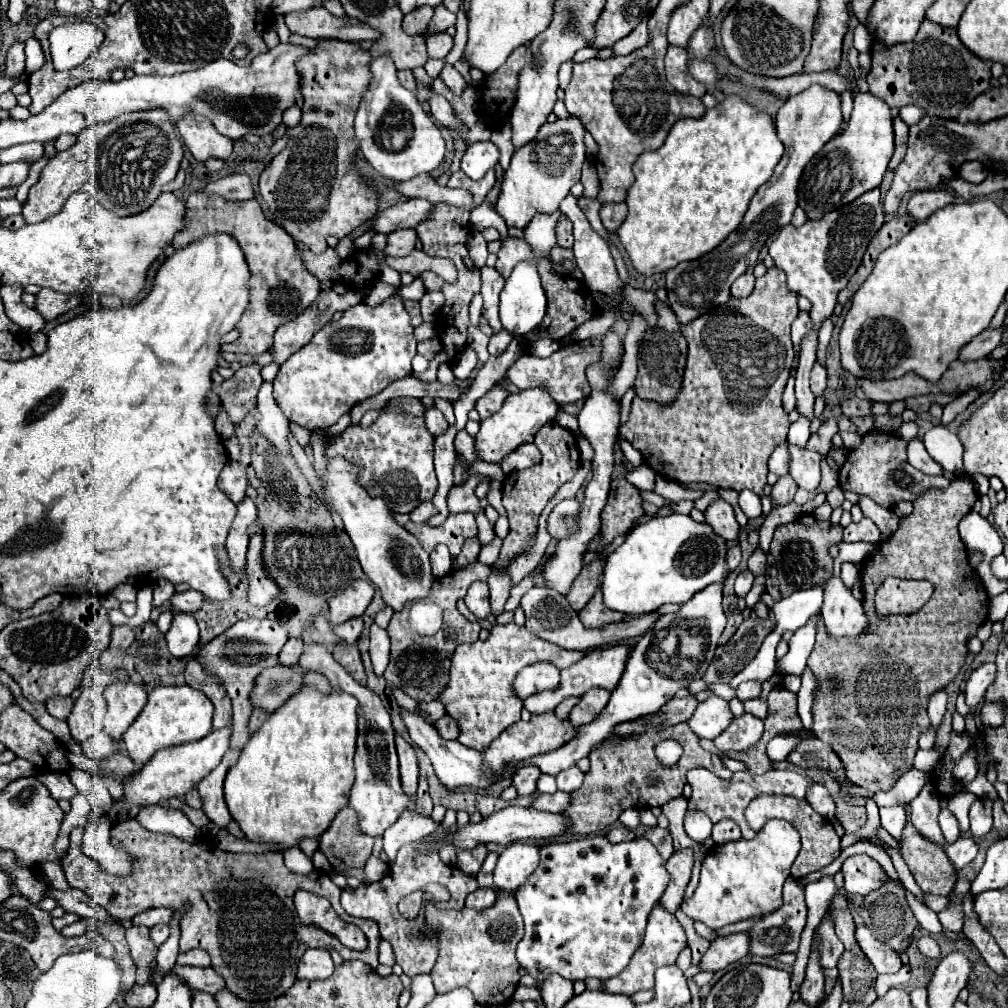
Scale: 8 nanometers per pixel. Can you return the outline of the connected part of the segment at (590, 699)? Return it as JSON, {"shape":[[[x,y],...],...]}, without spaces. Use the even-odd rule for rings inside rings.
{"shape":[[[594,688],[594,690],[588,690],[580,702],[572,708],[570,712],[570,722],[572,724],[584,724],[584,722],[592,722],[600,712],[602,708],[608,704],[610,700],[610,692],[608,690],[600,690],[600,688]]]}

